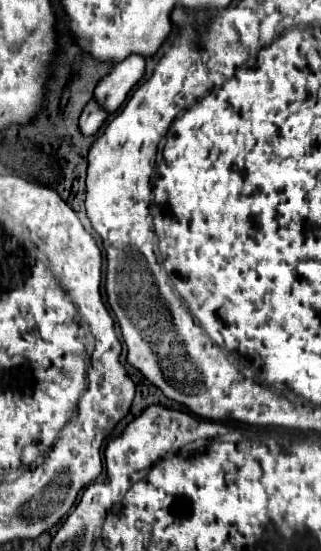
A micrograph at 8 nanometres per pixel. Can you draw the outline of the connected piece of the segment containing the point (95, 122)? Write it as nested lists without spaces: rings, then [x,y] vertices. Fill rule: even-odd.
[[[91,99],[91,101],[85,105],[85,109],[83,109],[81,117],[79,117],[79,129],[81,129],[81,133],[87,135],[87,137],[89,137],[89,135],[95,135],[97,129],[101,127],[101,123],[103,123],[105,119],[107,119],[107,111],[101,109],[95,99]]]

